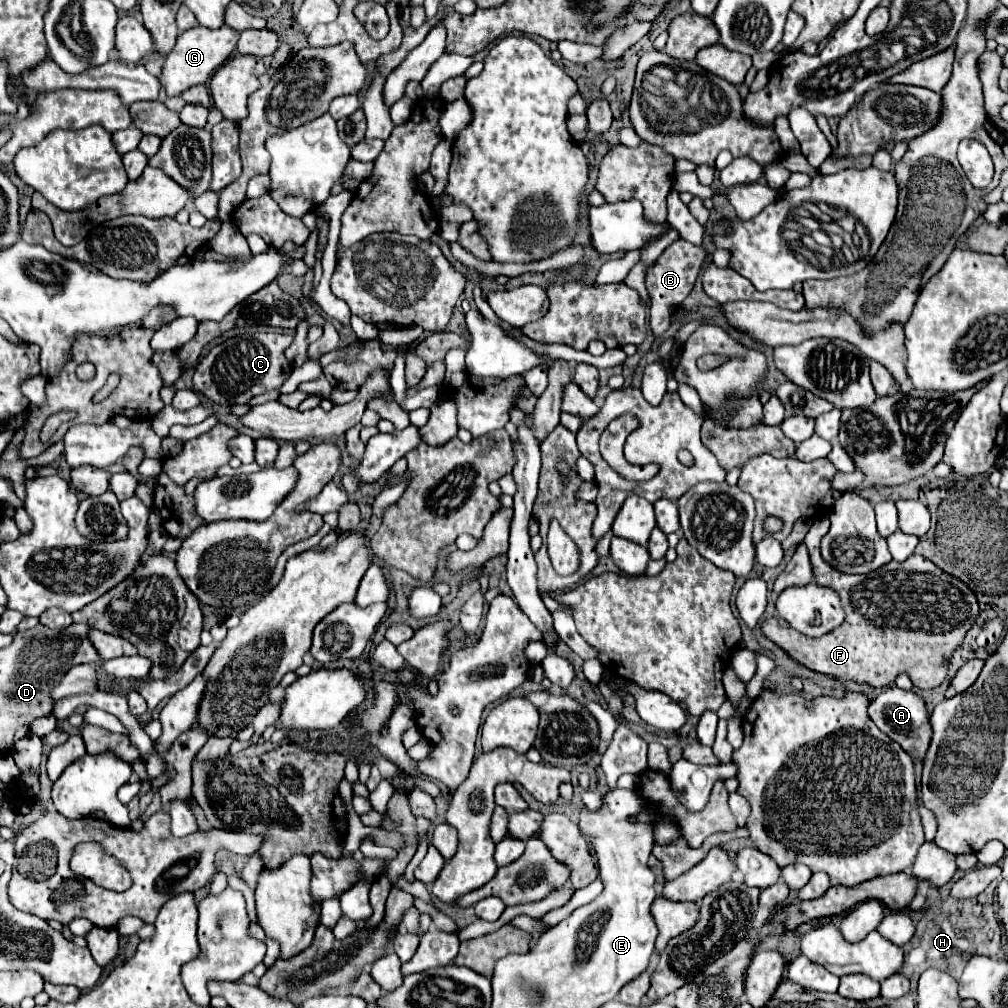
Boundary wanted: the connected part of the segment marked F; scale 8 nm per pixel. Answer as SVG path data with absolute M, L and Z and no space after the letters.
M815 517L803 543L811 555L815 581L819 585L833 587L841 595L847 615L845 621L831 633L811 639L799 635L799 631L795 631L785 619L771 617L761 625L763 635L779 645L799 665L839 681L887 687L893 685L901 671L905 671L919 689L933 689L941 685L947 673L943 661L953 657L955 649L961 645L965 633L979 615L979 603L973 591L957 577L933 567L933 563L921 555L911 555L901 563L891 561L869 575L841 573L829 567L819 553L819 541L827 531L829 517Z

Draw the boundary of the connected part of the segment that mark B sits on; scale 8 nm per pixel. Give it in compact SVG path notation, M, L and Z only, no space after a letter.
M679 239L679 241L671 243L664 253L661 253L661 257L657 259L657 263L653 267L649 267L645 283L647 283L647 289L649 289L649 297L651 297L649 325L651 325L651 331L655 335L661 335L669 329L669 317L677 311L681 301L691 293L703 261L705 261L703 247L695 247L695 245Z

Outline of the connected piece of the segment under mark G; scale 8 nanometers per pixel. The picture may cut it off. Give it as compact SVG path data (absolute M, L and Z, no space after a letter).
M197 25L189 31L183 31L177 37L173 51L163 61L163 71L161 71L159 81L165 89L165 95L181 95L185 89L189 89L193 85L207 83L207 79L213 75L213 71L231 57L231 53L237 47L237 39L239 39L239 33L229 29L227 25L221 29L207 29L207 27Z

